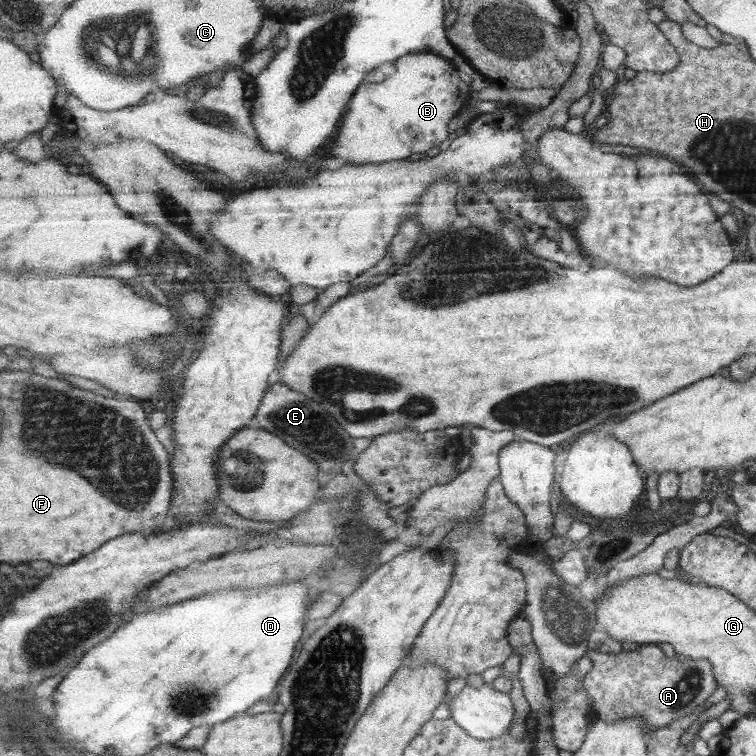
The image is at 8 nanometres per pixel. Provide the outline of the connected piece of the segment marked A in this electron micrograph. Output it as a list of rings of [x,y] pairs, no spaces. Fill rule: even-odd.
[[[640,644],[634,652],[623,650],[620,654],[601,654],[587,649],[586,655],[594,667],[584,676],[583,689],[591,698],[593,712],[606,723],[638,717],[646,723],[647,732],[660,729],[694,712],[697,706],[703,706],[717,688],[712,665],[708,661],[686,658],[684,662],[680,662],[676,658],[668,659],[658,644]]]

